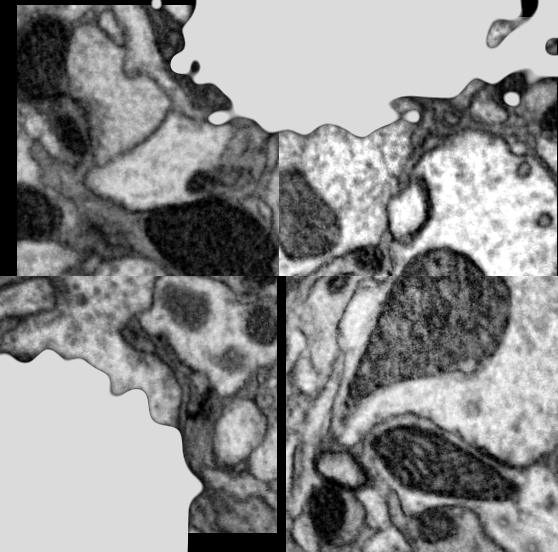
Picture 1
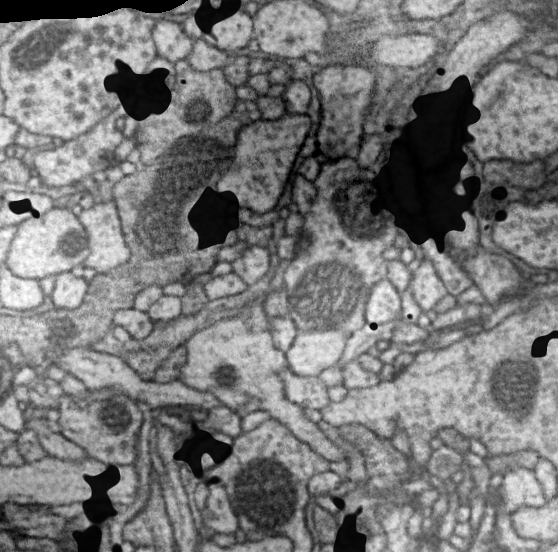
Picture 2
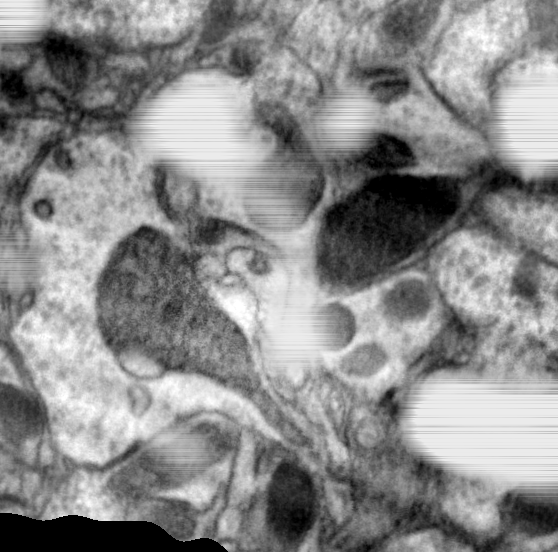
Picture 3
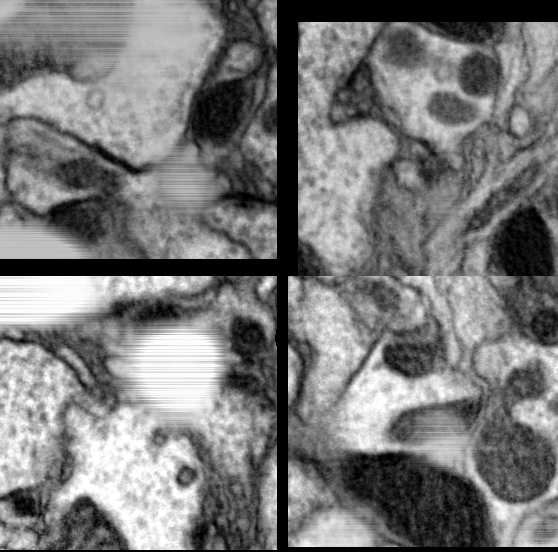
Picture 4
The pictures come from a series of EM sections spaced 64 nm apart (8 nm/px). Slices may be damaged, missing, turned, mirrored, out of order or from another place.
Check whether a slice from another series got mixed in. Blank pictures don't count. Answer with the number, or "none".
2

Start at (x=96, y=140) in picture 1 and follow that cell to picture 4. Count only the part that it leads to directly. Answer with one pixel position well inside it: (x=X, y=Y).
(x=339, y=339)

